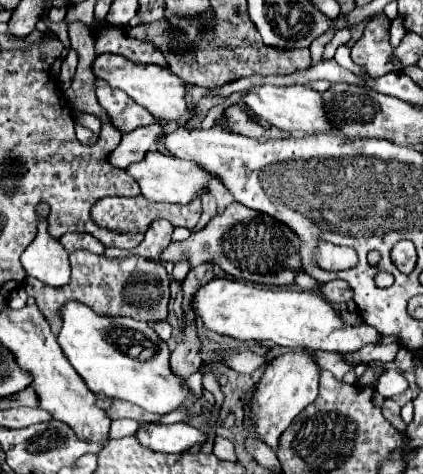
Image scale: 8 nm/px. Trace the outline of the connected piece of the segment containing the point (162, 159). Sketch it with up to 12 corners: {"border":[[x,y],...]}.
{"border":[[149,151],[127,171],[145,199],[187,205],[215,175]]}

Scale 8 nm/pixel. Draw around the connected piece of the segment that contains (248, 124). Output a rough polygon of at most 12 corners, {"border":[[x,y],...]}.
{"border":[[239,105],[225,115],[233,133],[265,139],[265,129]]}

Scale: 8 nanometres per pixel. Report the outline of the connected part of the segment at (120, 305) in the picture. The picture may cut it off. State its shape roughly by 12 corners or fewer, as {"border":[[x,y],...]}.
{"border":[[71,253],[71,281],[23,287],[53,335],[61,307],[167,321],[169,275],[139,255]]}

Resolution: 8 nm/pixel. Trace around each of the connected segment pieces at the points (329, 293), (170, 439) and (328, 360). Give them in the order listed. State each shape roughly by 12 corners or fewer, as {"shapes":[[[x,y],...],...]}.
{"shapes":[[[341,279],[325,283],[321,293],[331,303],[347,303],[353,297]],[[145,423],[139,443],[161,453],[185,453],[207,443],[187,423]],[[313,351],[313,361],[339,381],[355,365],[343,355]]]}

